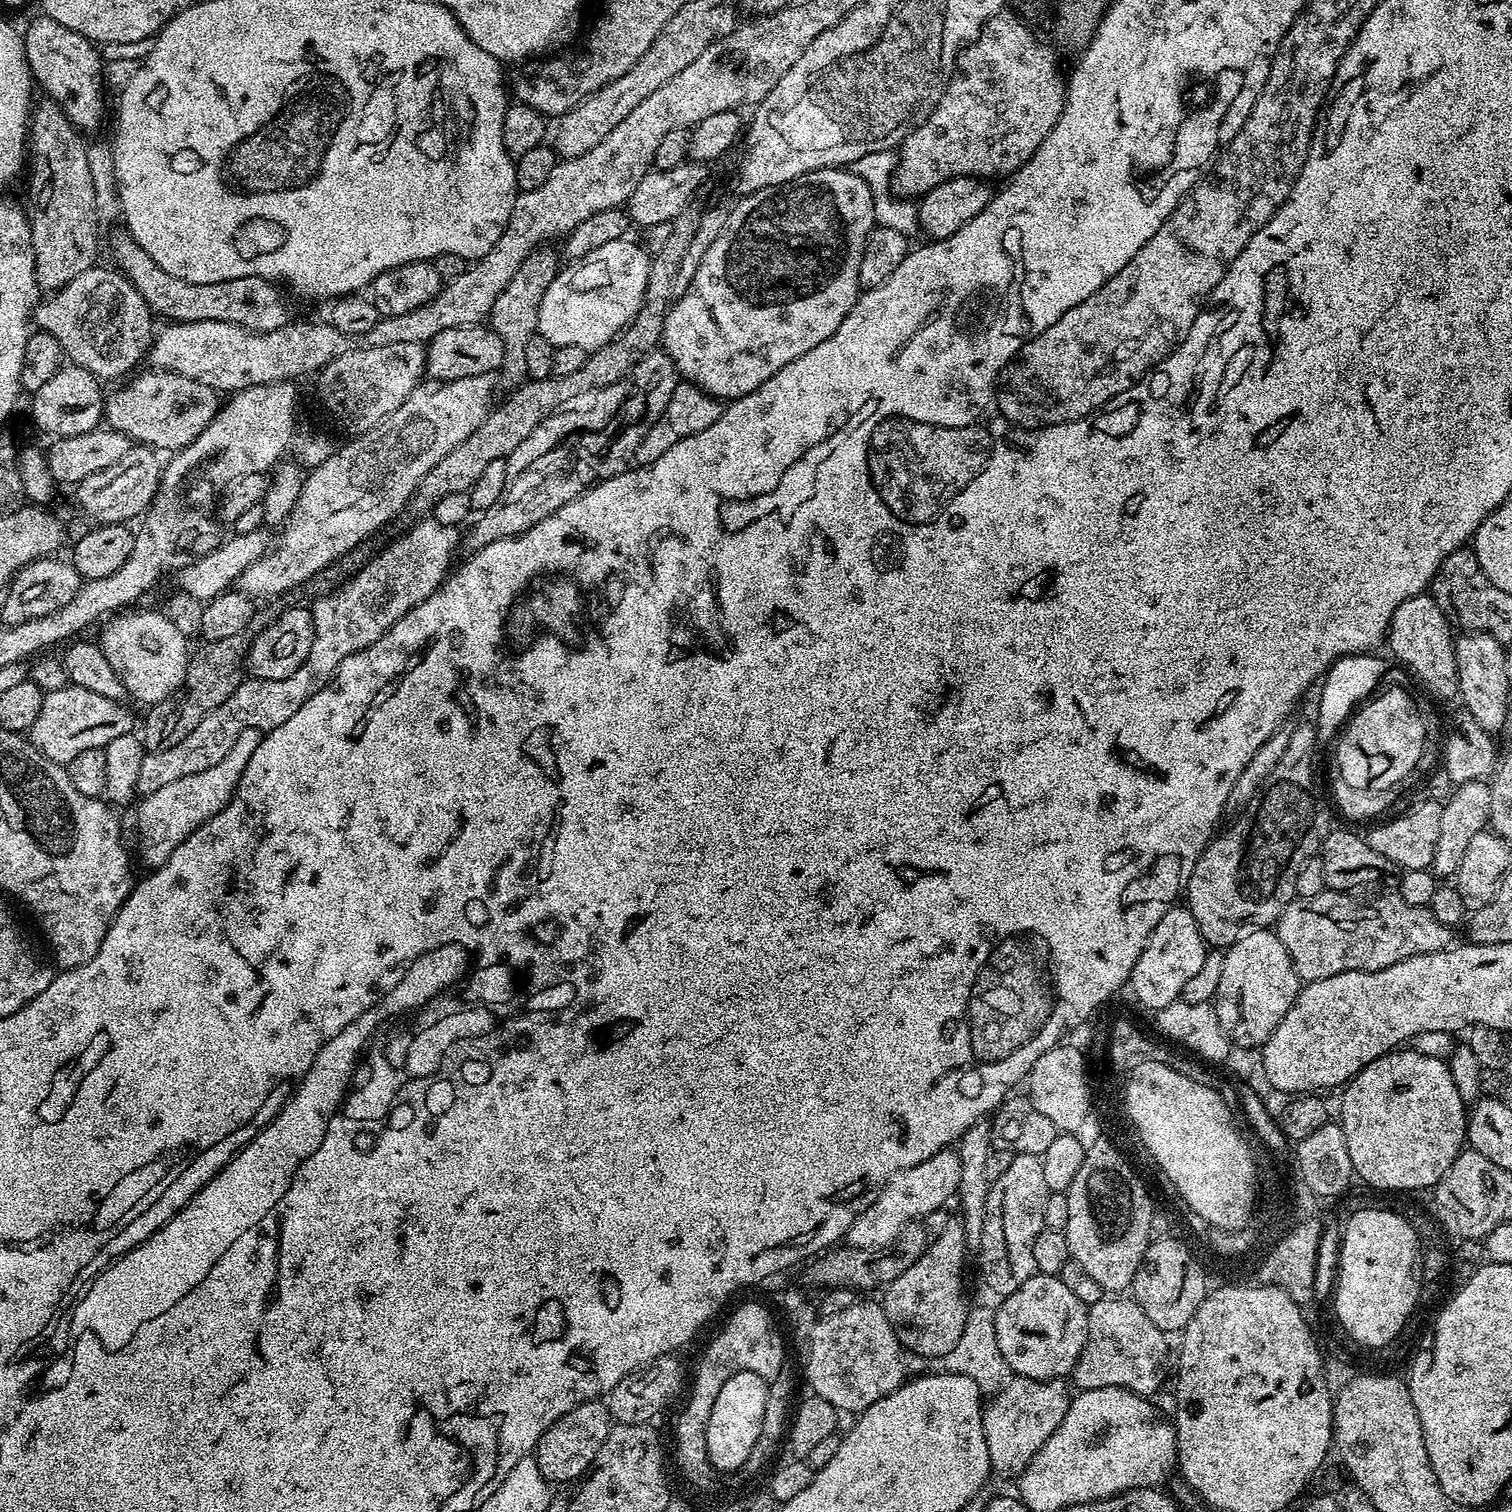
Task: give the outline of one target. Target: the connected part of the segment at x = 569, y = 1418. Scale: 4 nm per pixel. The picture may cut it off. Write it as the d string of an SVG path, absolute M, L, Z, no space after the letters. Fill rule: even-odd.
M603 1399L587 1400L574 1406L558 1422L554 1422L540 1436L534 1446L534 1459L538 1470L553 1485L568 1486L580 1479L592 1468L598 1450L602 1450L602 1442L606 1442L606 1434L610 1434L614 1421L608 1412L607 1403Z

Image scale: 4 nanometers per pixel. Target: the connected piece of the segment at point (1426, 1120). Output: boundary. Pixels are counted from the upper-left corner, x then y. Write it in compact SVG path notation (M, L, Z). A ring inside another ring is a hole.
M1393 1050L1374 1058L1374 1062L1348 1081L1343 1092L1338 1120L1346 1134L1346 1150L1350 1150L1353 1173L1376 1188L1431 1189L1465 1147L1466 1106L1443 1060L1426 1058L1426 1054L1414 1050Z

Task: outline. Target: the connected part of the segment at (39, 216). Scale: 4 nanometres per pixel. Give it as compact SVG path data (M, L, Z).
M41 99L30 112L30 160L32 156L32 185L28 188L32 245L36 286L41 293L56 293L60 288L77 278L78 274L90 270L97 263L96 246L102 224L96 216L93 175L90 174L86 140L79 128L73 126L70 118L58 106L58 102Z

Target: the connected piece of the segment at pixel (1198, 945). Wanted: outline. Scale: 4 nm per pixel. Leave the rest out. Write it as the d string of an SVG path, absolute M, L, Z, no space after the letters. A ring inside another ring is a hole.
M1169 906L1158 918L1158 926L1154 926L1148 936L1142 954L1138 954L1138 962L1134 962L1134 970L1128 975L1127 987L1132 988L1137 1002L1144 1008L1155 1010L1170 1006L1170 1002L1180 999L1182 986L1186 986L1186 982L1198 971L1202 962L1206 962L1209 950L1189 908Z

